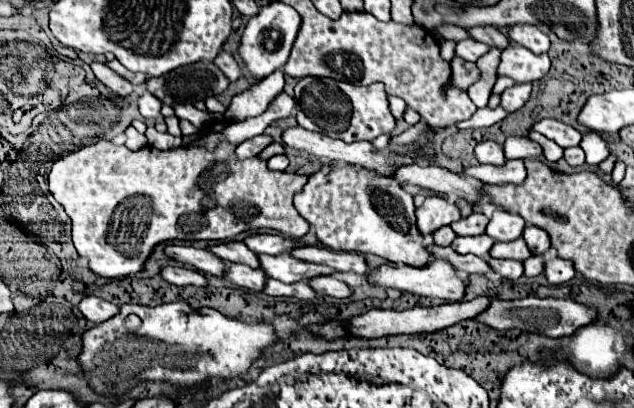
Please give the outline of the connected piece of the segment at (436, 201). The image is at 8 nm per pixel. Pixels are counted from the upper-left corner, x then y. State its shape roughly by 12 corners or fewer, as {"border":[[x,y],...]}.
{"border":[[442,195],[426,197],[416,209],[424,235],[458,221],[460,209]]}

